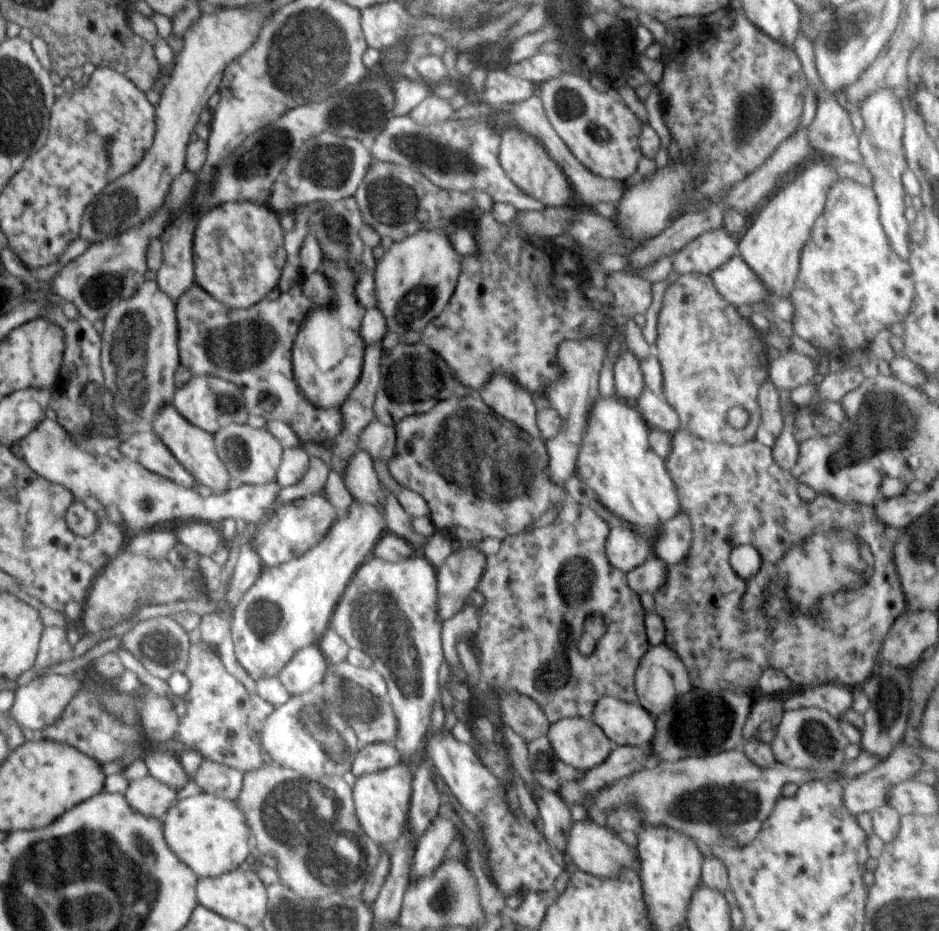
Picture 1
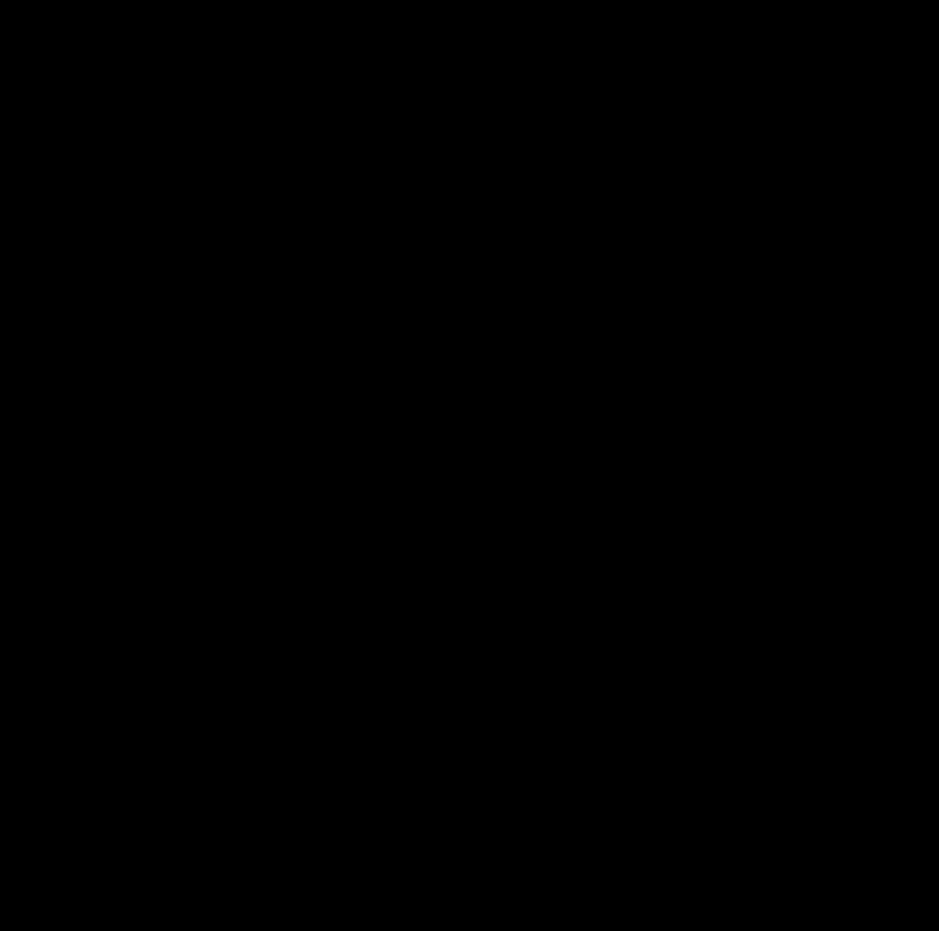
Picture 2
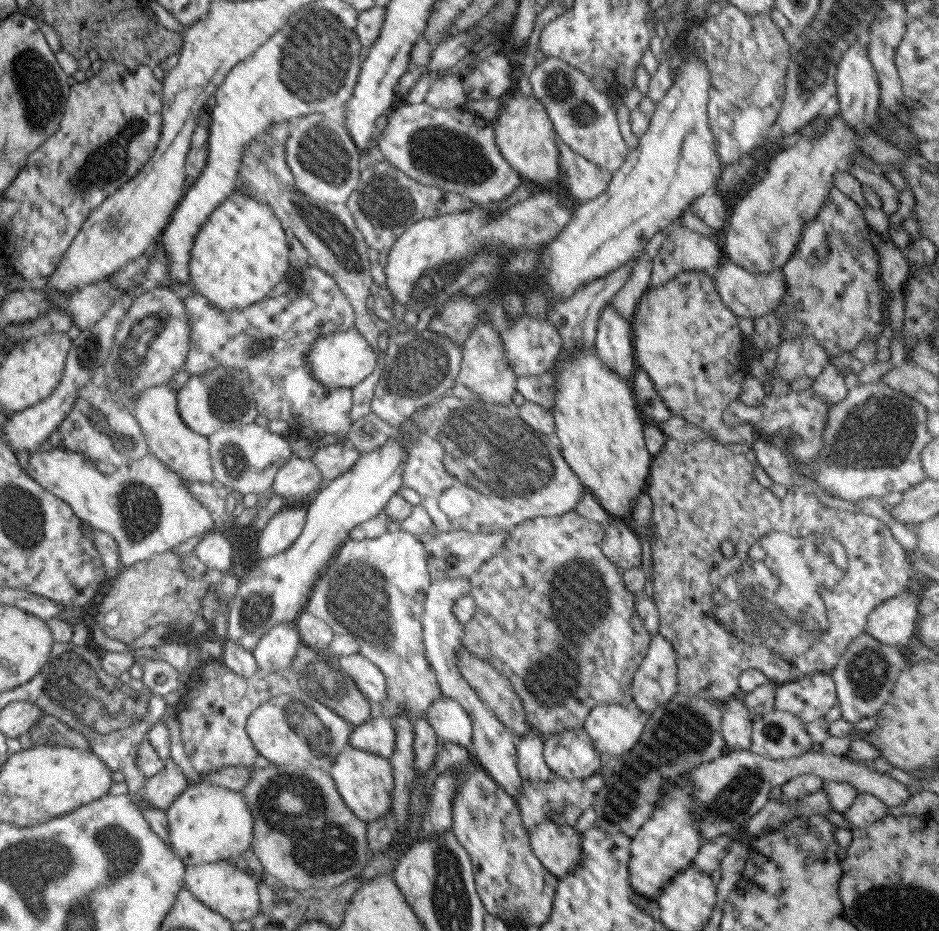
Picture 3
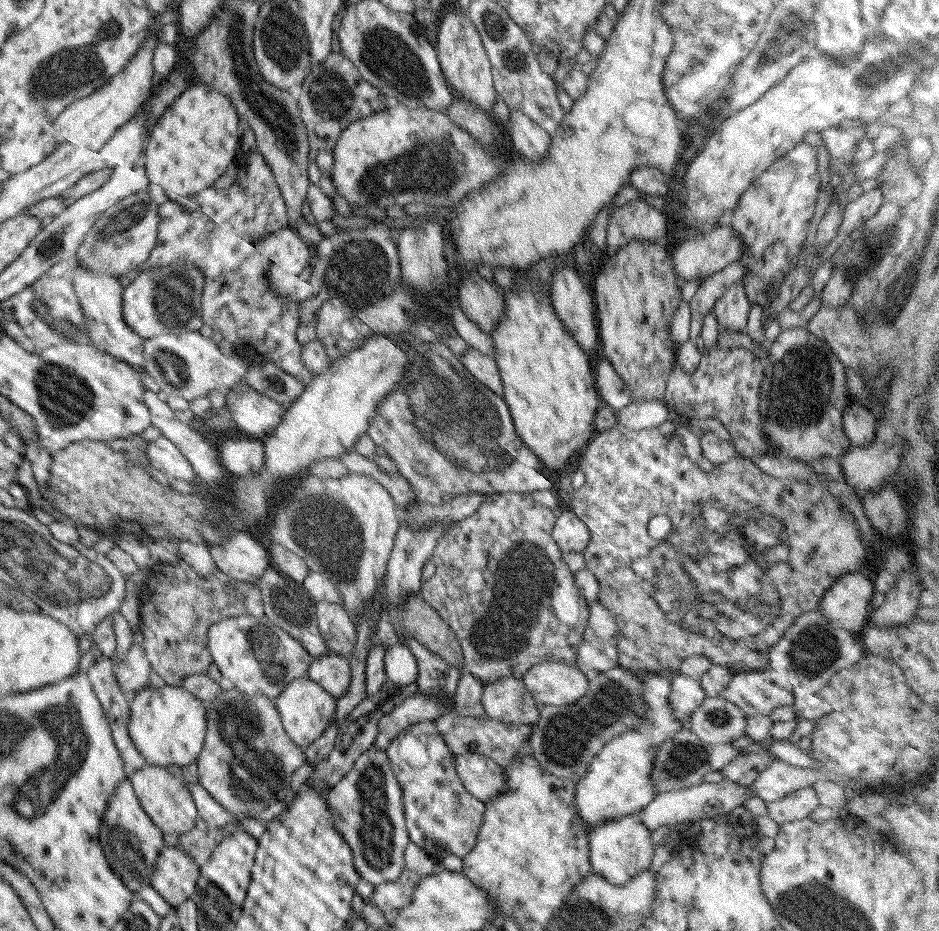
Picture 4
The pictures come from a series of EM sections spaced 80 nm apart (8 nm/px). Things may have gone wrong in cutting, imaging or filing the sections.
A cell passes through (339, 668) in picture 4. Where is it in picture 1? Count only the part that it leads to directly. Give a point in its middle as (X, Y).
(376, 757)

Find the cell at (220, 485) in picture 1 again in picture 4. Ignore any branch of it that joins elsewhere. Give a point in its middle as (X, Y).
(101, 296)

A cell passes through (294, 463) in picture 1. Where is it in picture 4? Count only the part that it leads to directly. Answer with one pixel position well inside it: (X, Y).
(256, 415)

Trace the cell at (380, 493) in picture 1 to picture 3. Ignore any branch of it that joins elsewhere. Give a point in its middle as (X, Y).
(333, 461)

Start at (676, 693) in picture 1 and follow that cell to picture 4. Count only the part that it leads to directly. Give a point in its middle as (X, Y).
(598, 652)

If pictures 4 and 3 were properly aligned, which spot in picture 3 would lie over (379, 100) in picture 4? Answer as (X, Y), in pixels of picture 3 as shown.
(434, 201)

